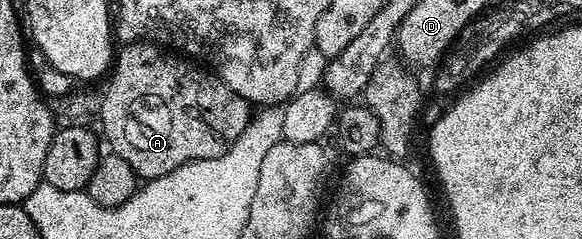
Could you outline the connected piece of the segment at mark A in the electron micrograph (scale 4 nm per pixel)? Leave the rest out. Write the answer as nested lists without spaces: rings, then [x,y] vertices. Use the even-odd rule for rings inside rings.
[[[148,41],[126,43],[116,52],[111,64],[111,74],[108,76],[109,84],[101,95],[99,127],[108,150],[123,157],[123,161],[127,161],[131,169],[135,169],[138,180],[158,179],[170,175],[184,163],[194,163],[227,153],[227,149],[231,149],[231,145],[239,141],[251,122],[250,103],[239,97],[239,93],[231,90],[216,75],[200,69],[205,70],[196,62]]]

